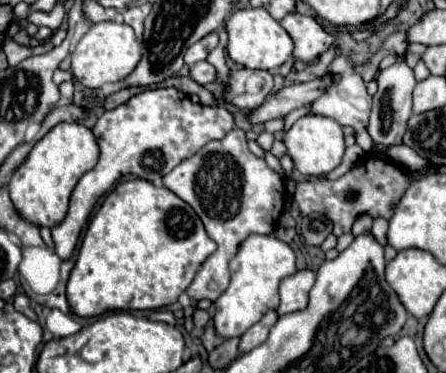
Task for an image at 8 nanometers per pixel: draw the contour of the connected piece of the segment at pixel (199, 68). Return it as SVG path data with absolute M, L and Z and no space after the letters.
M200 61L200 63L196 63L192 69L190 69L190 77L194 79L194 81L198 81L200 85L208 85L208 83L212 83L214 79L216 79L216 69L214 69L214 65L210 65L208 61Z

